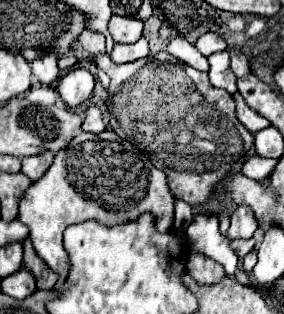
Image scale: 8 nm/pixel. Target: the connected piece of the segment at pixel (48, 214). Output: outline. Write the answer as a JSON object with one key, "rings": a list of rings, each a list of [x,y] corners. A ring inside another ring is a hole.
{"rings":[[[112,130],[100,134],[80,132],[56,154],[50,170],[24,192],[18,220],[30,228],[30,240],[38,256],[60,278],[66,278],[70,260],[62,236],[70,224],[92,218],[104,226],[116,226],[150,212],[156,230],[168,232],[174,226],[174,202],[176,198],[172,198],[164,172],[128,140],[122,140]]]}

